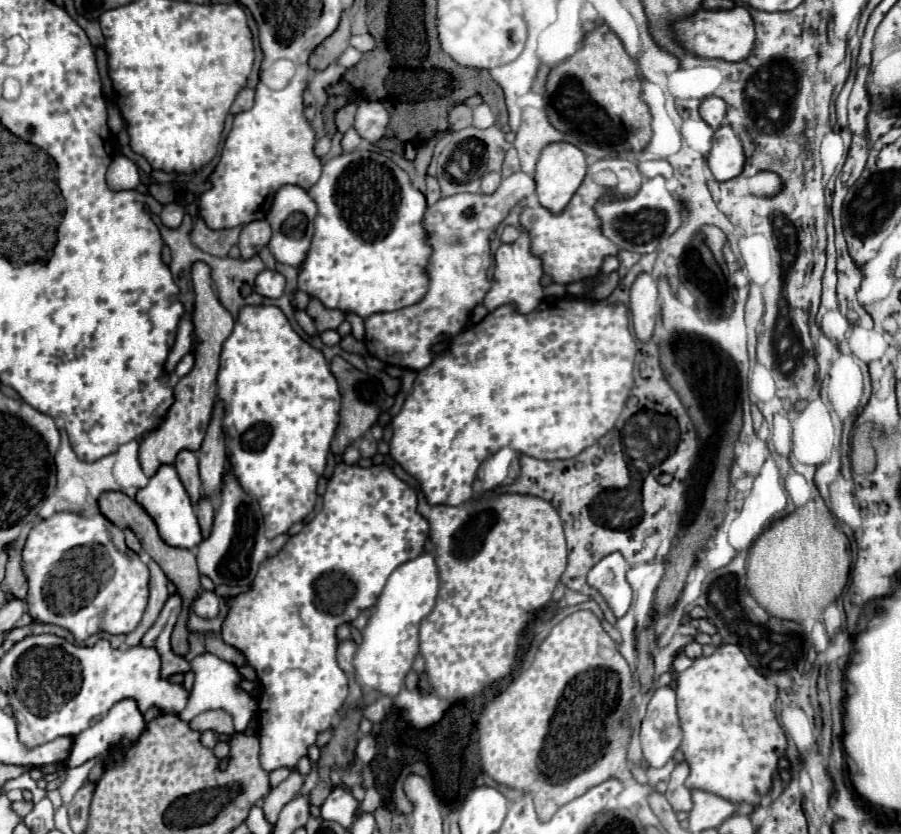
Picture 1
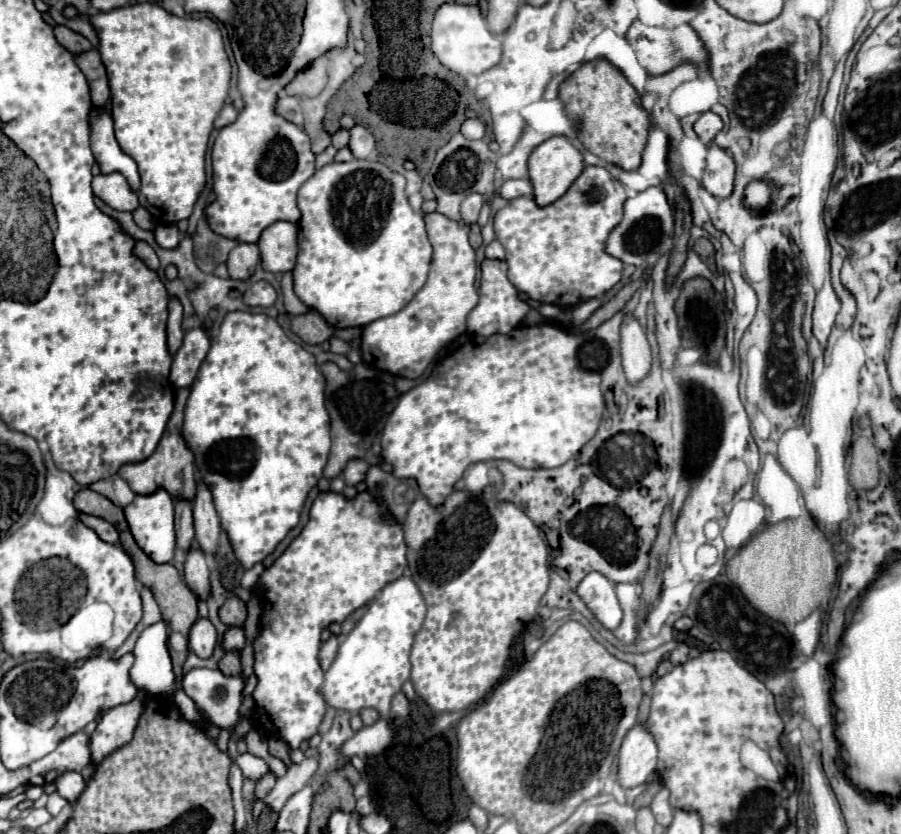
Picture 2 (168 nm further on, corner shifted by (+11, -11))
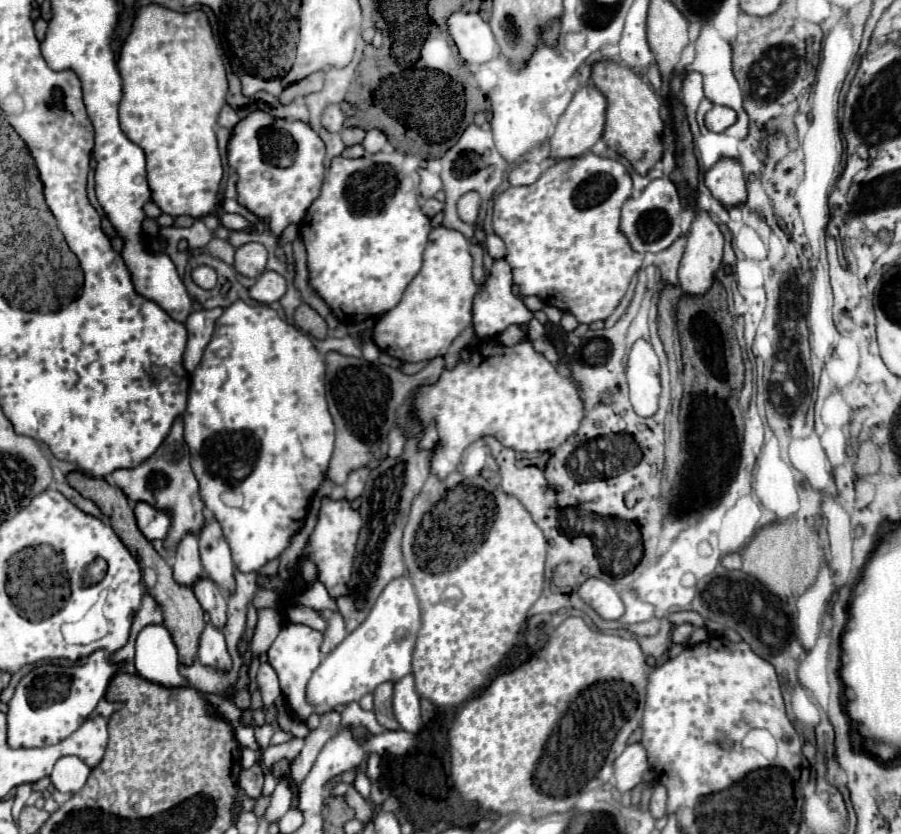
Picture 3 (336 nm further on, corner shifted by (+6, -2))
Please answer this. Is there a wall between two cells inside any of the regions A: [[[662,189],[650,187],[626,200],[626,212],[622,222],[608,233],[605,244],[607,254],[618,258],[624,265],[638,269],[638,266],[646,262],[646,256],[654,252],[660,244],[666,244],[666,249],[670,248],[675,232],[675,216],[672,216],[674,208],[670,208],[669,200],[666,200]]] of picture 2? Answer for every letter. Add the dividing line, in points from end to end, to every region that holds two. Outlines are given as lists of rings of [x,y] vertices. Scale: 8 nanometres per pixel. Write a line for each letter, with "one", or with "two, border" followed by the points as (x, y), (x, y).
A: one

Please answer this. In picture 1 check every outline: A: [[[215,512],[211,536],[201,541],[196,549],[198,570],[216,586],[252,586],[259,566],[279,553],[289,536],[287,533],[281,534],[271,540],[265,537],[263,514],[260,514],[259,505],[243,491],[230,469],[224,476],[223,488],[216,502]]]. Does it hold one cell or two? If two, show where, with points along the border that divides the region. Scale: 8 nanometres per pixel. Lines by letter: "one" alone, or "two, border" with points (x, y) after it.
A: one

